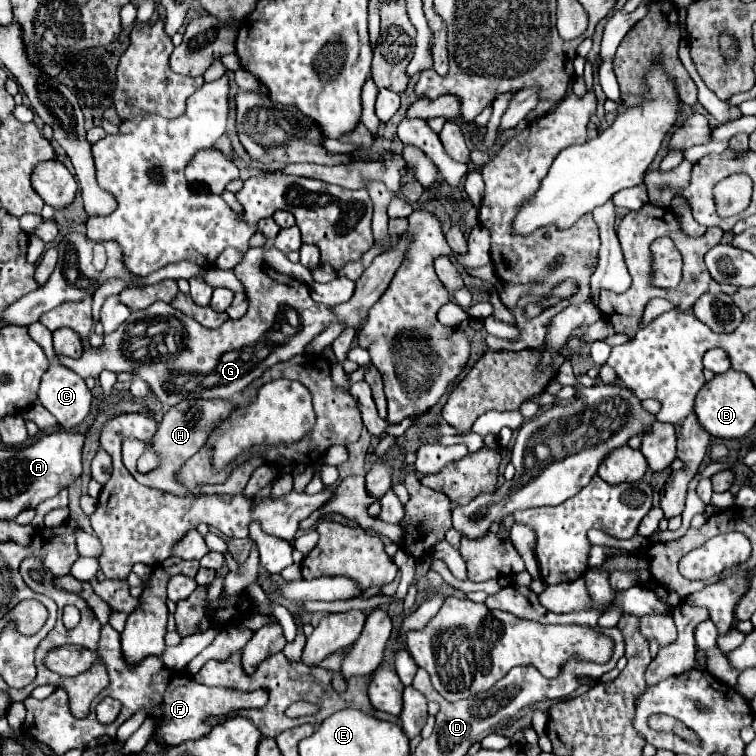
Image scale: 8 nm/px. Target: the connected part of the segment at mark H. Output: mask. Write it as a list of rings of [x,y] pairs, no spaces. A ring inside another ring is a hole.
[[[182,400],[182,404],[176,404],[174,408],[170,408],[164,414],[162,424],[160,424],[160,428],[154,434],[150,444],[146,444],[142,440],[136,440],[136,438],[126,438],[124,440],[122,456],[124,456],[126,468],[144,486],[160,488],[164,492],[170,492],[170,494],[182,496],[182,498],[194,498],[192,492],[183,486],[178,486],[176,472],[196,450],[202,448],[202,440],[206,440],[206,432],[210,432],[210,428],[214,428],[214,424],[218,424],[218,420],[222,420],[222,416],[226,416],[226,412],[230,412],[230,408],[234,408],[234,406],[228,400]],[[146,446],[150,446],[158,454],[158,468],[146,472],[146,474],[140,474],[138,468],[136,468],[136,462],[146,452]]]

